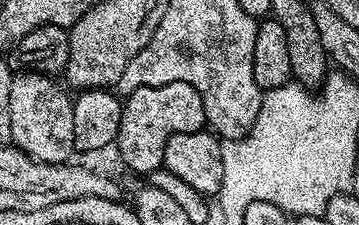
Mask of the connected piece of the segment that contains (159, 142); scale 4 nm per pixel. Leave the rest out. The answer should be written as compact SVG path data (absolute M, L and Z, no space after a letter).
M165 83L161 87L141 87L126 94L121 111L121 127L114 148L127 169L135 173L155 173L163 169L165 143L178 133L192 133L207 125L201 95L189 83Z

